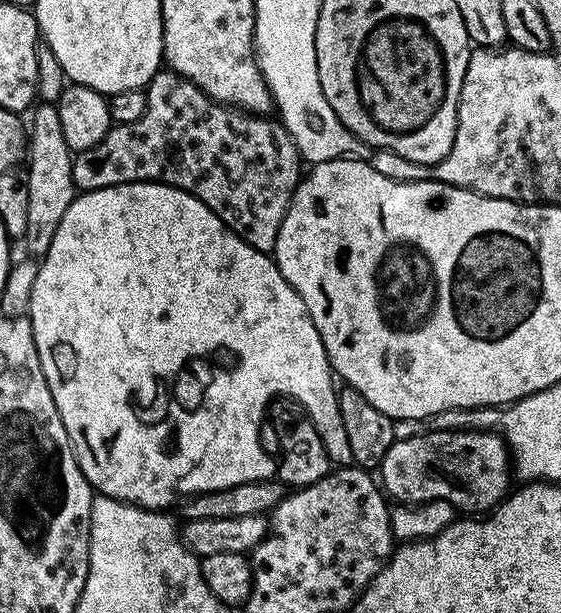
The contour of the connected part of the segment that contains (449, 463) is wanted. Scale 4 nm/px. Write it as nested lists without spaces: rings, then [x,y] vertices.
[[[425,431],[397,438],[390,449],[386,449],[386,457],[378,468],[378,479],[385,496],[400,505],[419,505],[441,499],[451,503],[453,508],[460,510],[461,507],[464,513],[488,513],[509,494],[508,482],[514,479],[514,468],[507,443],[495,431]]]

